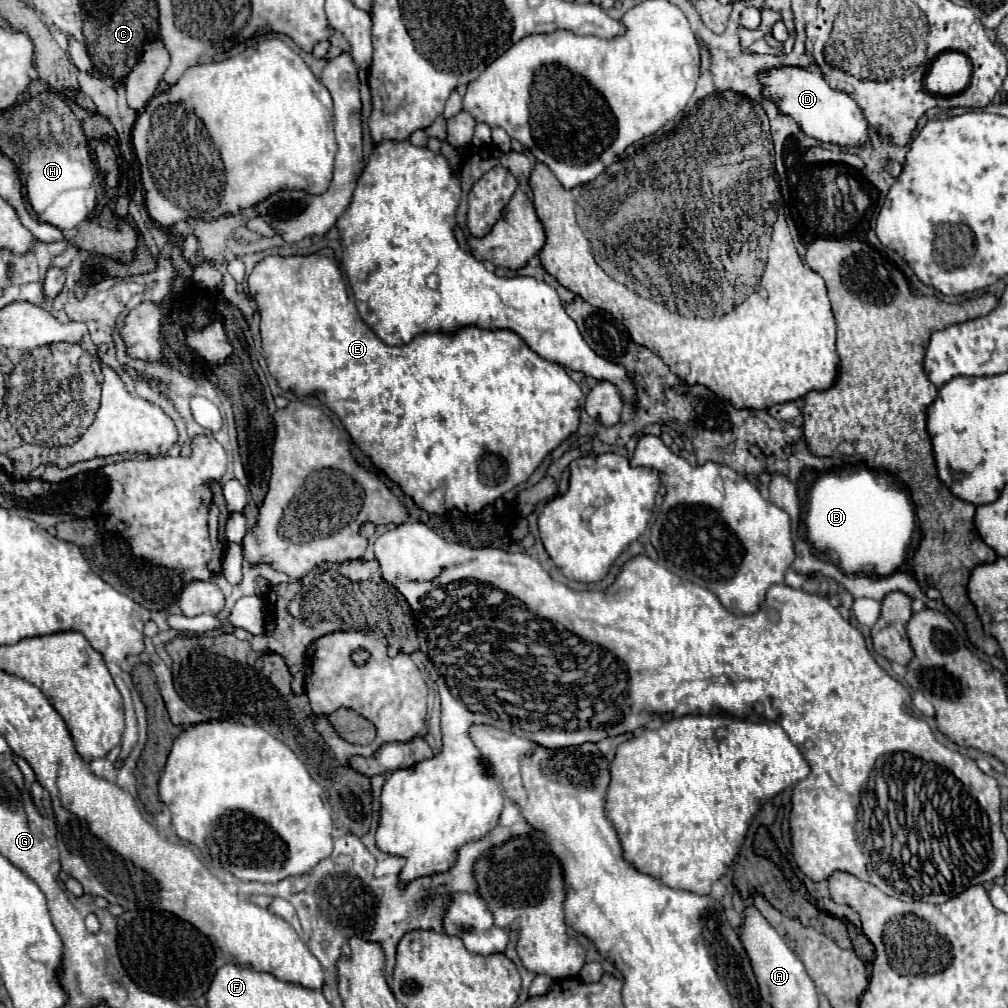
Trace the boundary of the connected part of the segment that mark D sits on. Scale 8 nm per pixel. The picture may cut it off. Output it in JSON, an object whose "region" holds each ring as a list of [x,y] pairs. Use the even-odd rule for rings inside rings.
{"region":[[[817,65],[773,67],[767,71],[759,71],[757,81],[761,85],[763,97],[775,101],[779,113],[791,117],[805,135],[809,135],[817,141],[847,145],[847,147],[859,147],[867,141],[869,125],[867,125],[861,109],[855,105],[855,101],[851,97],[847,97],[841,91],[831,89],[823,81]]]}

